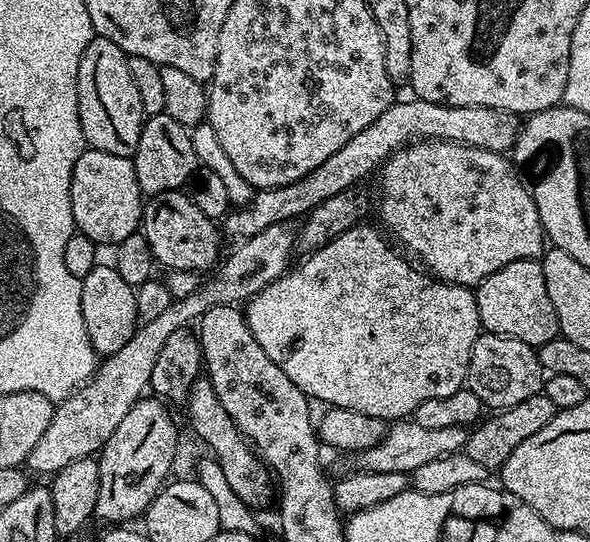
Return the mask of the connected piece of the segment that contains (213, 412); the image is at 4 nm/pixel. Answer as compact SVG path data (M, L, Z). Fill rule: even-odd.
M199 377L192 383L185 409L189 411L189 421L194 433L209 445L212 456L218 460L220 468L226 474L227 482L239 499L255 511L267 506L272 497L274 500L275 483L272 474L231 421L207 377Z

